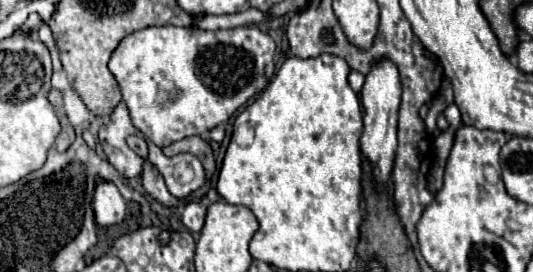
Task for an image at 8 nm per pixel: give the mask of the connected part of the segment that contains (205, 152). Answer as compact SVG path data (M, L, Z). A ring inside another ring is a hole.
M188 136L180 142L174 142L170 146L166 146L162 150L164 154L178 154L178 152L190 152L194 156L198 156L198 160L202 162L204 170L206 170L206 178L210 180L214 170L216 170L216 162L214 162L214 154L212 154L212 148L206 140L202 140L200 136Z

